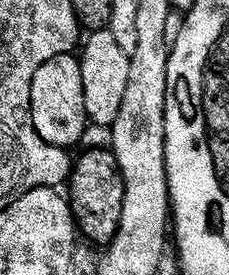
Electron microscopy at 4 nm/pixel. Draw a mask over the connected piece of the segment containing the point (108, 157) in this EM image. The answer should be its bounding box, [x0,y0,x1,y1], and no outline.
[66,146,122,244]

